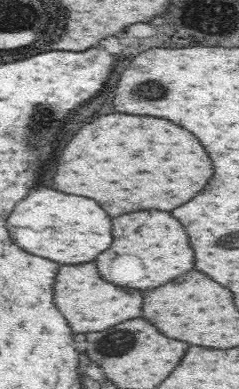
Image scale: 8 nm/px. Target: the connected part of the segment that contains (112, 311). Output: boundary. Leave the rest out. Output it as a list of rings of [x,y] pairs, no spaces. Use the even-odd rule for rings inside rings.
[[[85,262],[85,264],[71,264],[57,268],[53,282],[53,302],[71,330],[95,332],[95,330],[105,330],[115,322],[137,318],[141,294],[137,290],[123,290],[111,286],[109,282],[103,282],[99,274],[95,274],[95,266],[91,266],[91,262]]]

